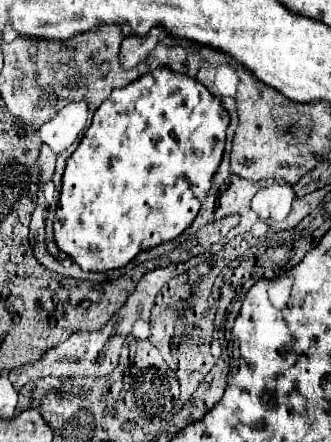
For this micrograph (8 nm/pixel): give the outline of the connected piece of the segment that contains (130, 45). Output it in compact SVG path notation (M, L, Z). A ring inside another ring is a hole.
M152 29L146 37L134 37L134 33L124 37L122 49L120 49L122 67L124 69L132 69L138 63L142 63L148 57L148 53L156 47L160 33L162 33L162 29Z

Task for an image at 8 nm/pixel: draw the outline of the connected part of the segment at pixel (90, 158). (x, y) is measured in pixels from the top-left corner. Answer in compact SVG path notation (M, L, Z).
M158 67L140 79L132 81L130 85L122 89L114 89L112 95L94 111L92 123L86 129L78 149L72 153L72 157L66 163L64 175L62 175L62 191L60 191L60 201L58 209L54 213L54 241L62 253L66 253L82 271L110 271L110 269L120 269L128 261L132 261L140 251L150 249L154 245L172 241L178 237L198 215L202 201L206 199L212 177L222 161L222 151L224 151L224 141L226 141L226 127L228 127L228 113L224 111L222 103L196 79L184 75L184 73L174 73L168 67Z

